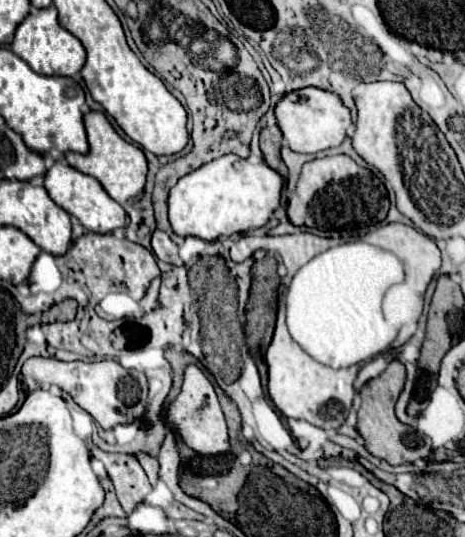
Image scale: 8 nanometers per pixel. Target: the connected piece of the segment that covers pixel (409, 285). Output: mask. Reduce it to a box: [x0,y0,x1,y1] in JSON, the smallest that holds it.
[373,223,441,347]

